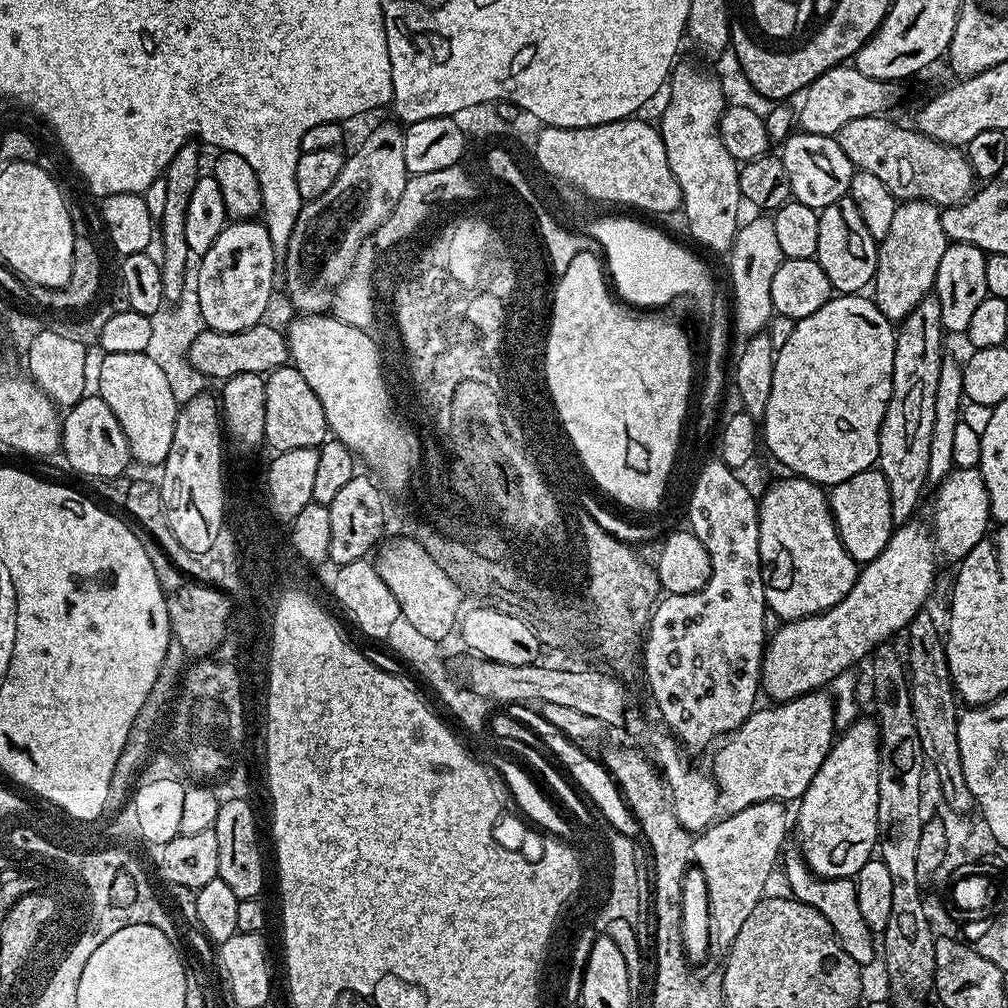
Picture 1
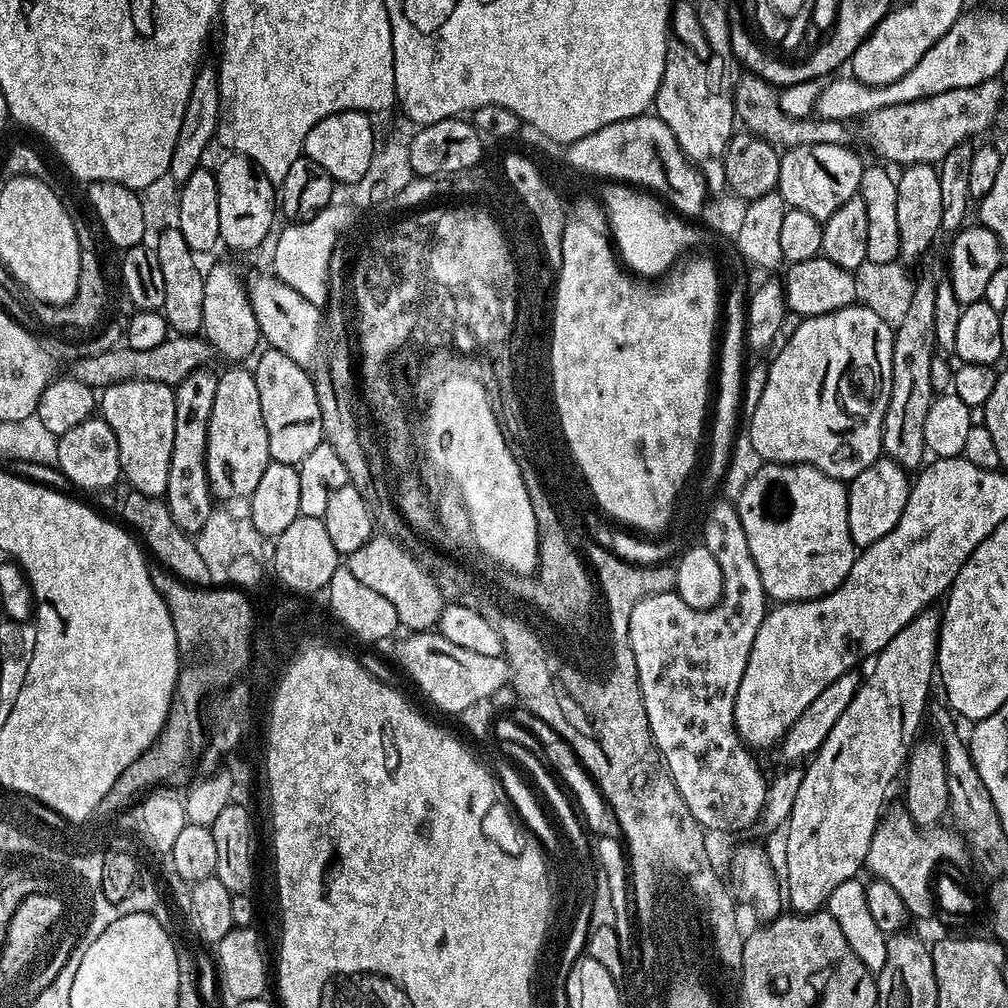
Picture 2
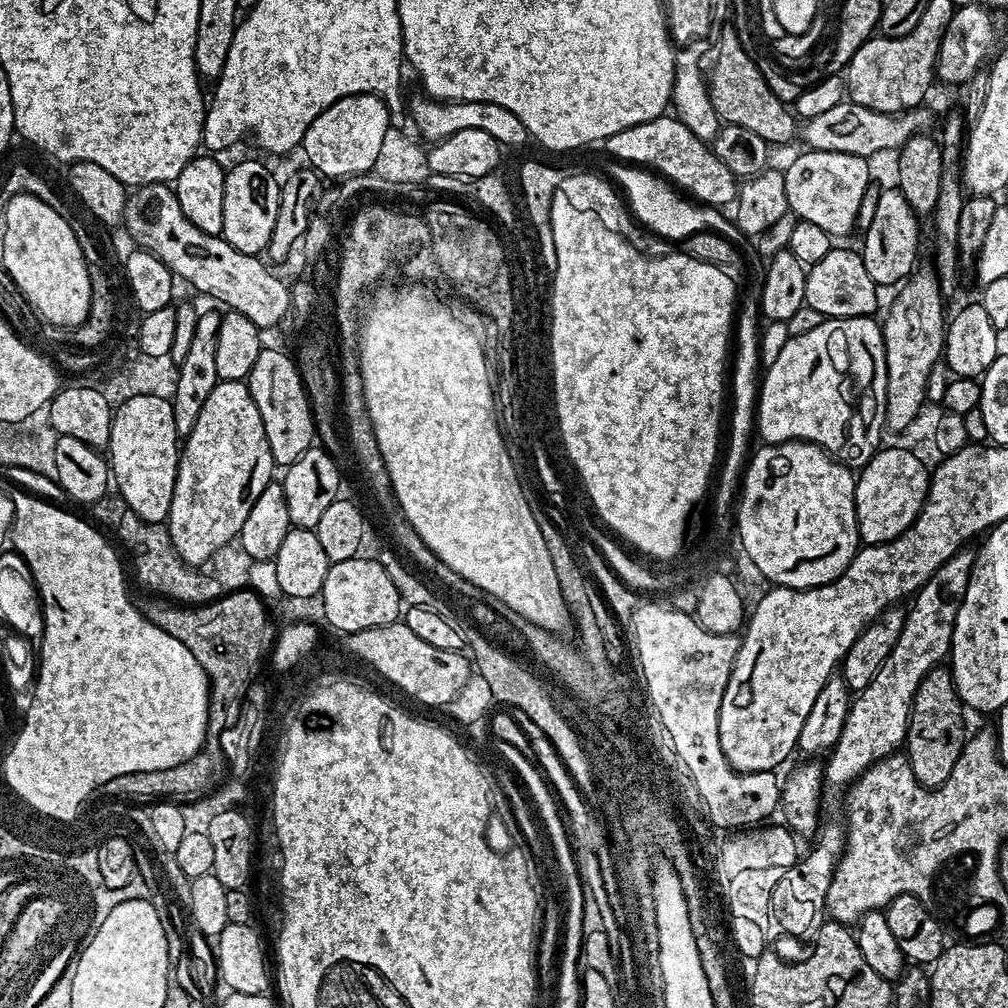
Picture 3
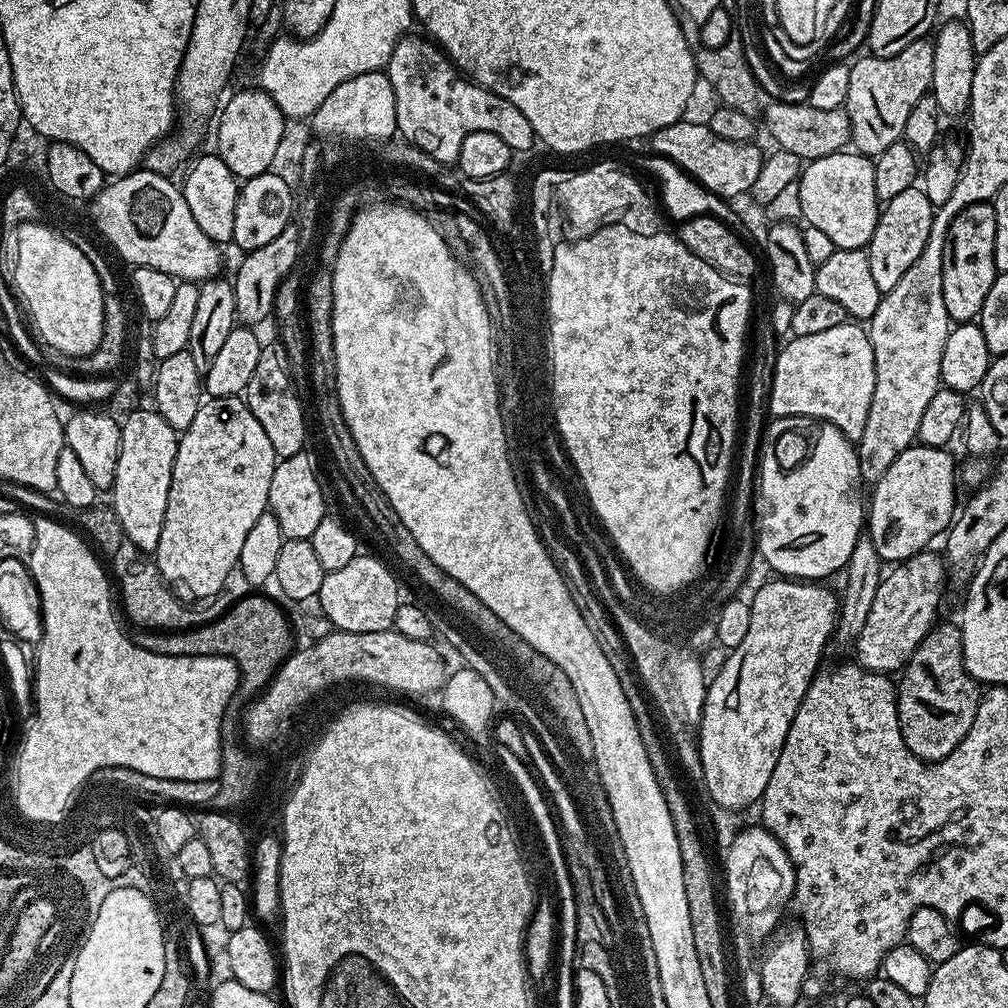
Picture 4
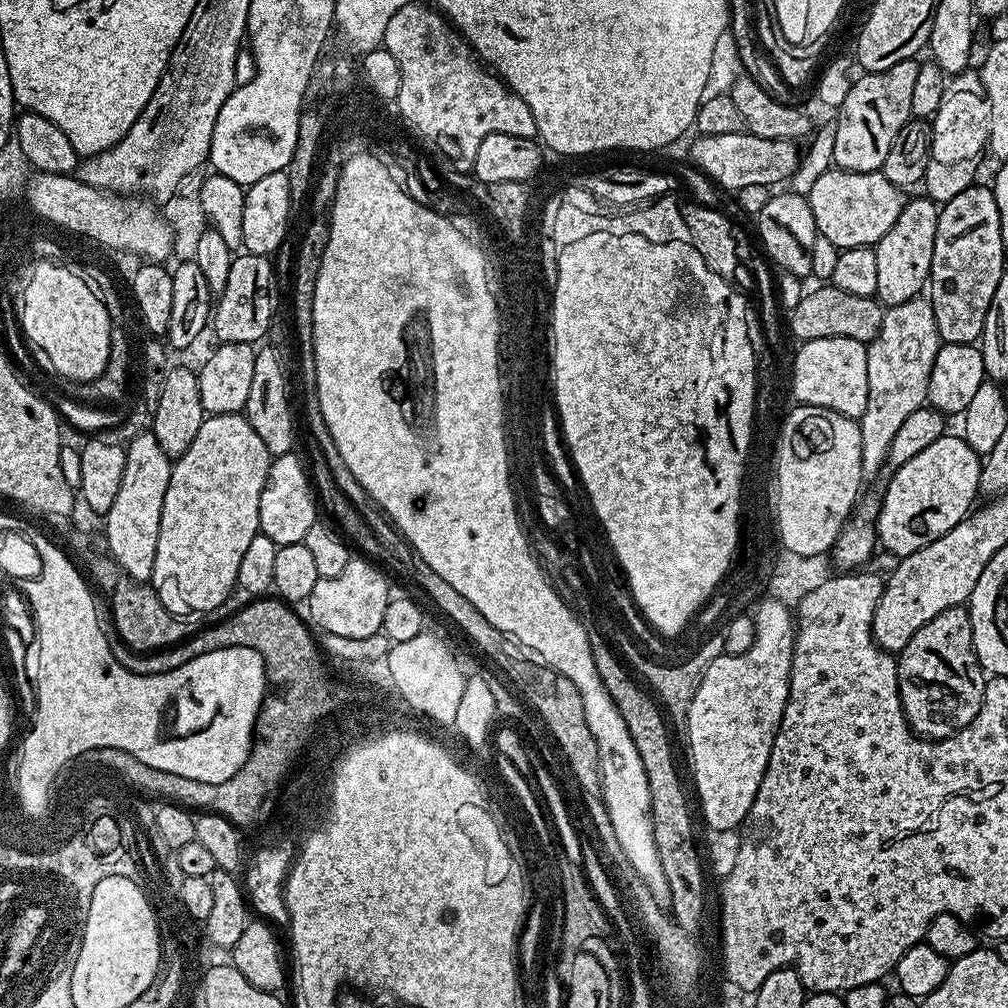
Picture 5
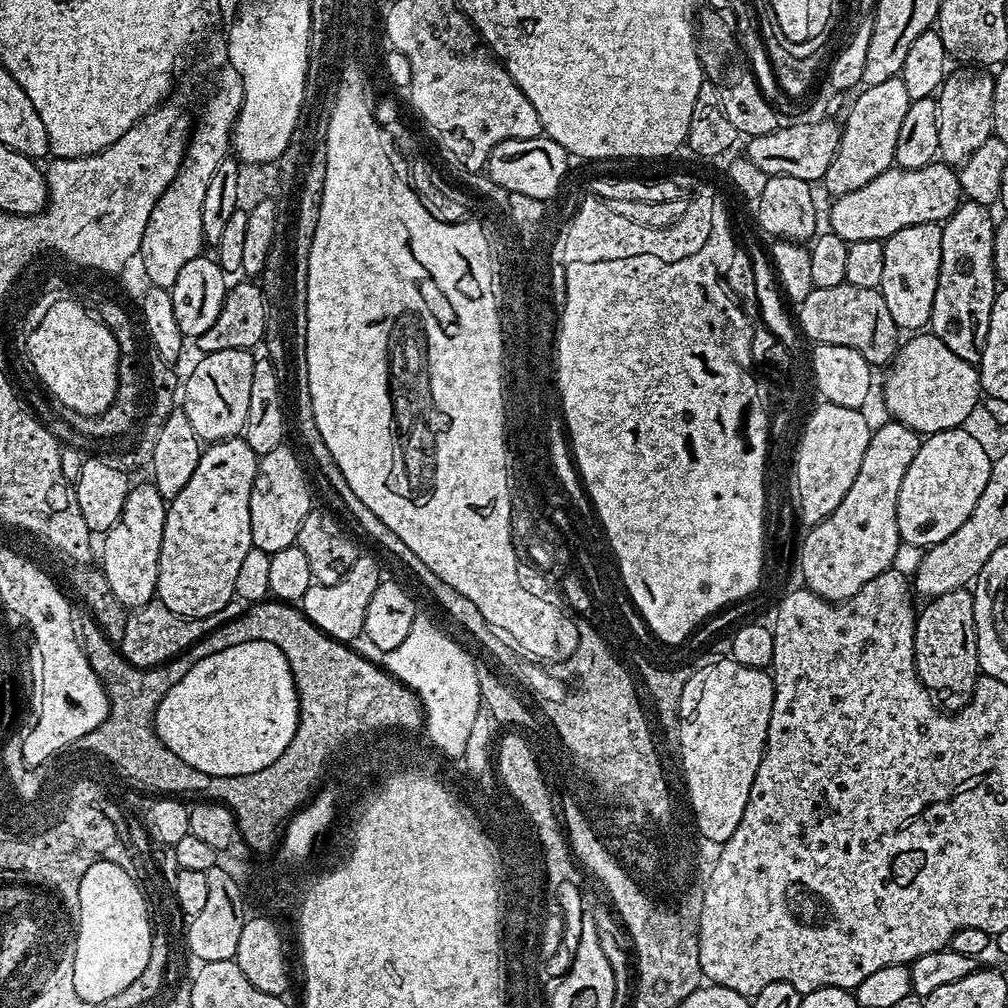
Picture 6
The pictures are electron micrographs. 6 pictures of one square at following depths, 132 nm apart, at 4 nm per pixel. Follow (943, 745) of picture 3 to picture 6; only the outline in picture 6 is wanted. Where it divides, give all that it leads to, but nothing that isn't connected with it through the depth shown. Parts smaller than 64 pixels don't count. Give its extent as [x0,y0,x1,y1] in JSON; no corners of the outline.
[914,588,980,714]

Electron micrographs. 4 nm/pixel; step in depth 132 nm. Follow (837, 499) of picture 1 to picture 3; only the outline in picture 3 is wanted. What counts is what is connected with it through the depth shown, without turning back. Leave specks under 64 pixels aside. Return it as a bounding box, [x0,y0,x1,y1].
[856,446,930,545]

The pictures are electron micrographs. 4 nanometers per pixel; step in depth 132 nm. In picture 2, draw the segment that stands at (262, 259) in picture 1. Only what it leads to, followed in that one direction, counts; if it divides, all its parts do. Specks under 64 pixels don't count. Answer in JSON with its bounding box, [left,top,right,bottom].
[202,264,262,362]

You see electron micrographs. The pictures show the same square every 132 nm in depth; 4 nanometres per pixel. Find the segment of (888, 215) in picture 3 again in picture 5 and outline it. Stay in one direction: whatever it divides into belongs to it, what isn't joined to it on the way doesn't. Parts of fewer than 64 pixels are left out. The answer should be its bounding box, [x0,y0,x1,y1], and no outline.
[875,198,940,306]

